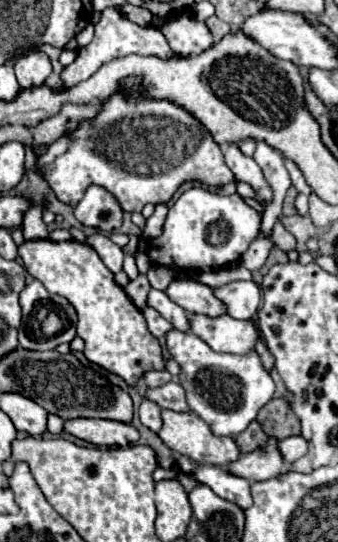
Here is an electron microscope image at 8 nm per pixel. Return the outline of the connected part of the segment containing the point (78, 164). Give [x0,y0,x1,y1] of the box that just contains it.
[36,77,234,213]

